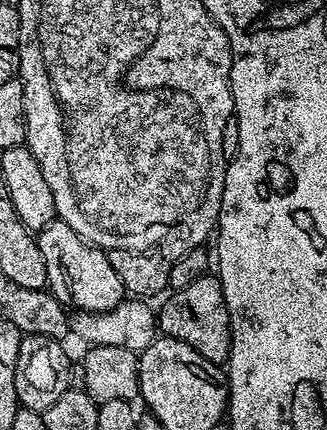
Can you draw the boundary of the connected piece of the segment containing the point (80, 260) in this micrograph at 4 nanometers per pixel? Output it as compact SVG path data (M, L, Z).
M55 218L36 235L40 253L44 253L44 265L48 265L46 282L50 294L55 295L67 308L79 311L111 311L122 302L122 282L112 269L110 256L103 248L94 246L72 229L63 219Z

